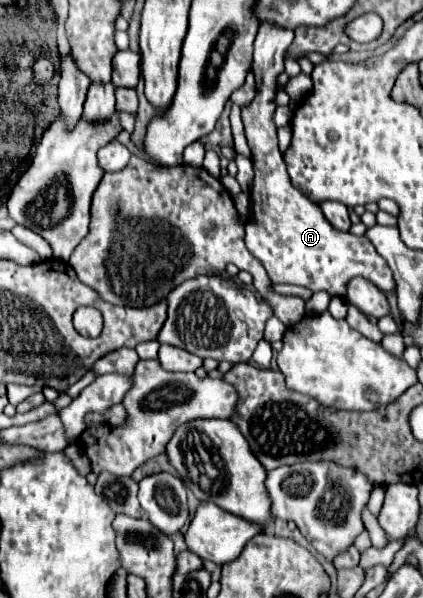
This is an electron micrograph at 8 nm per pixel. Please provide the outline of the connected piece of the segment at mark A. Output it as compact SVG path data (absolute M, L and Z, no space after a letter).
M264 22L254 40L252 72L256 78L256 96L242 108L242 122L252 152L254 178L250 189L252 216L246 220L246 248L256 256L274 284L300 284L312 292L326 290L332 296L346 296L346 284L354 276L374 282L382 292L394 290L394 278L388 262L376 252L366 236L338 232L324 220L320 206L300 194L286 172L284 156L278 148L278 128L274 124L278 76L284 72L284 52L294 40L292 30L280 30Z

